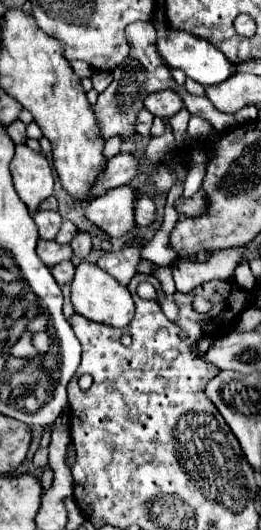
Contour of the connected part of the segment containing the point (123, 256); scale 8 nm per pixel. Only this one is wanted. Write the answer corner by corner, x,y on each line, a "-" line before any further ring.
130,245
122,247
120,251
108,251
98,259
98,267
120,281
120,285
128,285
130,279
136,275
136,265
142,261
140,249
142,245

